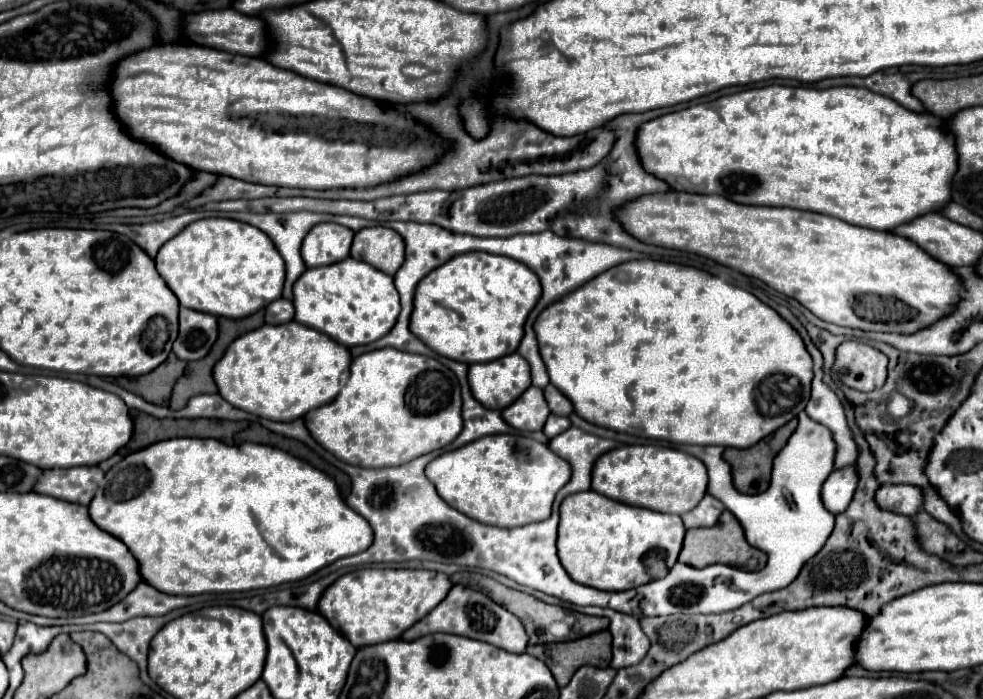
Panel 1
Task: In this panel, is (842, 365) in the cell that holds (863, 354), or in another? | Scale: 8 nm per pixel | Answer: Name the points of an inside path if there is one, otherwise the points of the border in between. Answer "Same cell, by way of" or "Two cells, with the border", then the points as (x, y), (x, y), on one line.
Same cell, by way of (849, 357)

